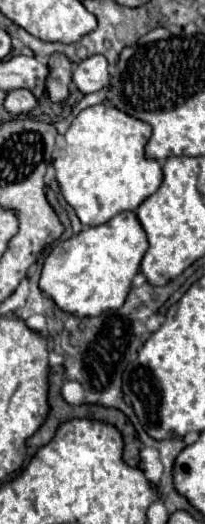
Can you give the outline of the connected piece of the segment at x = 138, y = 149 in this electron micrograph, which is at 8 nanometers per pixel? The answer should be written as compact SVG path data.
M110 104L82 110L66 130L66 146L52 166L64 200L74 208L84 226L106 224L120 212L136 210L162 184L162 166L144 158L144 146L152 130L146 122L130 118Z

